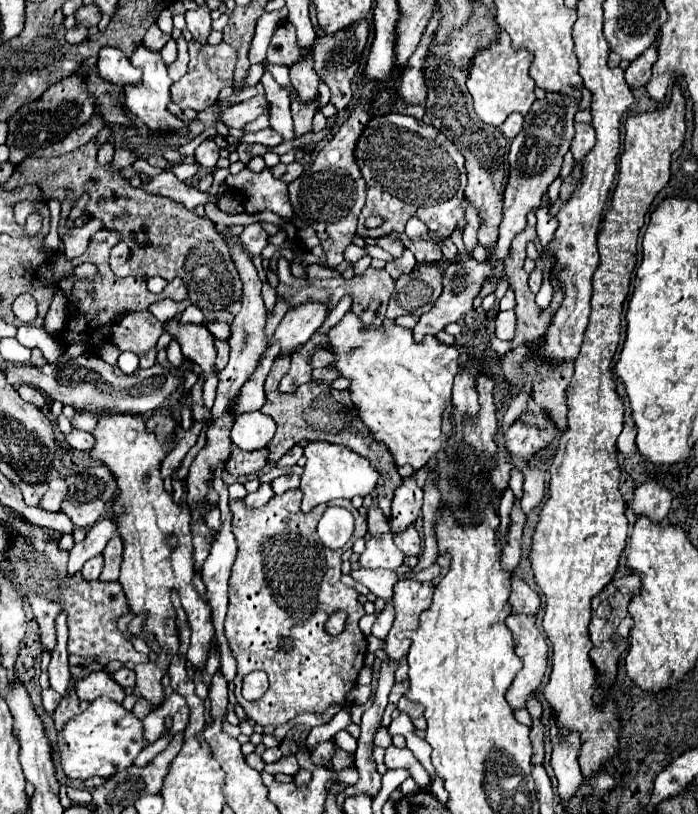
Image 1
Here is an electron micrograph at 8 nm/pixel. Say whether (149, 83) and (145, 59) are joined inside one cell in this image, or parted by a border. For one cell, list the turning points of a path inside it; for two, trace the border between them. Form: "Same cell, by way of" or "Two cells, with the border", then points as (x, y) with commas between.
Same cell, by way of (149, 71)

